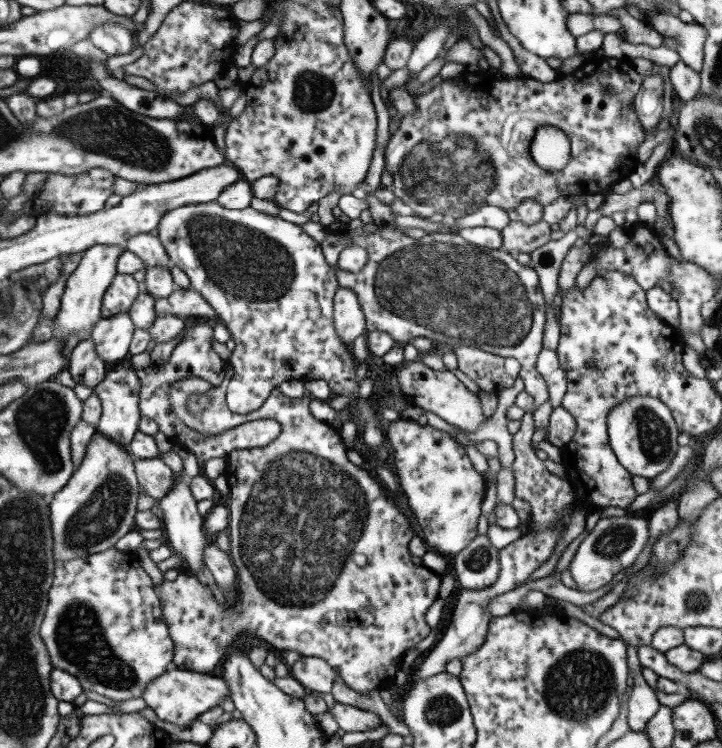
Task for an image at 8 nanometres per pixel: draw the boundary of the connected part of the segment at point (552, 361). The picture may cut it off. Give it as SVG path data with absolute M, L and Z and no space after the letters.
M543 348L537 358L536 368L547 382L552 408L558 408L567 391L567 378L555 351Z

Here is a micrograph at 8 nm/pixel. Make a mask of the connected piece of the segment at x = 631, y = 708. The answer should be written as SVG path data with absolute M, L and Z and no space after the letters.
M630 672L630 698L628 698L628 726L630 730L645 730L647 722L661 707L653 688L641 673Z

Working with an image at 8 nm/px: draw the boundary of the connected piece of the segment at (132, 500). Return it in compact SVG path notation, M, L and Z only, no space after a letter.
M94 434L92 442L87 445L84 460L49 504L55 562L68 562L109 550L122 536L136 528L136 504L141 494L135 462L136 458L118 442L102 434Z

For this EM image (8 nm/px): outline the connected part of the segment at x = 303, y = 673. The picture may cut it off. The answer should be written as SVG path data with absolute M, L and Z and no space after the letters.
M308 656L301 657L289 670L302 686L322 695L331 692L338 675L326 660Z

